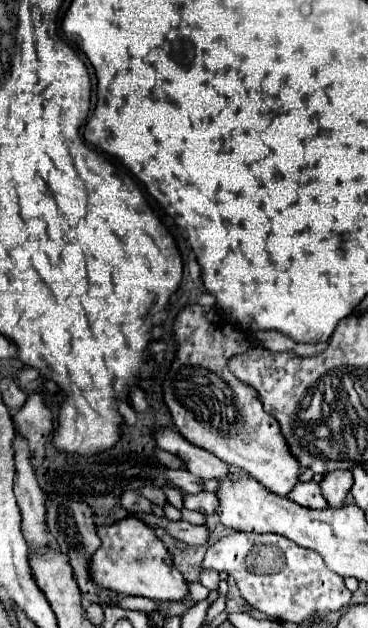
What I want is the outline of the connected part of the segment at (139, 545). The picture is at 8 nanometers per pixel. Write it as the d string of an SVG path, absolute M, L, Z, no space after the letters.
M127 517L97 531L101 535L101 547L97 555L93 555L93 579L97 579L101 587L113 587L119 595L141 595L159 603L181 603L187 599L189 587L183 575L175 569L167 547L145 523Z

